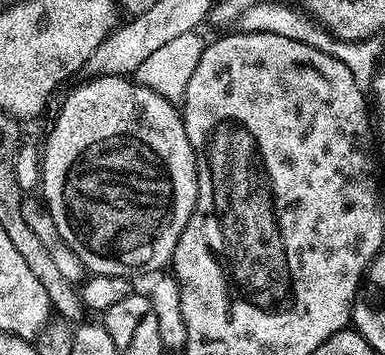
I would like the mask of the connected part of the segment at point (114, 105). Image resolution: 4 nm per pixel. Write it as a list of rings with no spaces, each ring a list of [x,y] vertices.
[[[102,74],[98,78],[90,78],[81,83],[81,86],[74,87],[65,96],[64,103],[61,104],[60,111],[57,112],[56,119],[52,122],[52,131],[49,132],[48,139],[44,142],[44,163],[40,166],[40,178],[44,181],[42,199],[50,216],[53,217],[55,227],[58,228],[58,235],[73,250],[75,256],[78,256],[85,271],[129,280],[135,279],[135,274],[155,275],[171,263],[174,248],[194,212],[198,196],[196,153],[192,151],[190,136],[186,136],[183,113],[178,109],[177,103],[166,100],[158,92],[141,86],[139,82],[128,76]]]

